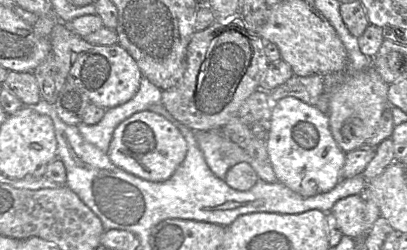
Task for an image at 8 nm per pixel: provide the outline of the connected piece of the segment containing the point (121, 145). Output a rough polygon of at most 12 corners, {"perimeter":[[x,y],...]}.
{"perimeter":[[145,110],[121,122],[111,162],[165,182],[187,143],[164,117]]}

